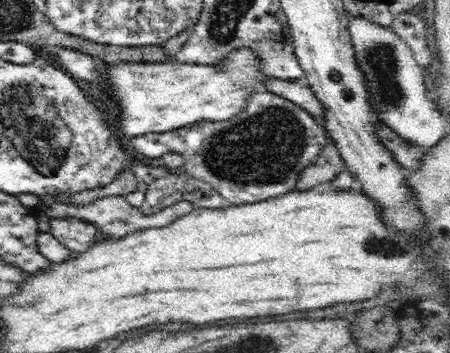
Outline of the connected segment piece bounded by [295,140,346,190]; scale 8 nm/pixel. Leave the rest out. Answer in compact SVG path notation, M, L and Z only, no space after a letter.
M328 140L316 161L301 170L295 188L310 190L316 184L334 180L342 170L346 170L346 168L341 154L338 153L338 147L332 140Z

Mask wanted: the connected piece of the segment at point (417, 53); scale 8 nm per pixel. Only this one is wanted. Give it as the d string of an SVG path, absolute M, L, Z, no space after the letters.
M419 9L404 11L396 16L391 29L412 49L417 63L428 68L432 64L432 52L426 43L426 24Z

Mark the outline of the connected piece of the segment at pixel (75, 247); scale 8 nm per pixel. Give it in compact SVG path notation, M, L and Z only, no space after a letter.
M72 217L49 220L51 233L72 252L82 252L96 240L96 226Z

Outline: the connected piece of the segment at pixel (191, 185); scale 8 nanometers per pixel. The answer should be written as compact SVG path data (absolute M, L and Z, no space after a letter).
M138 161L132 163L129 168L132 169L136 178L142 178L147 184L145 199L140 207L140 210L145 215L160 212L160 210L164 210L168 205L181 200L192 203L194 209L198 207L217 209L223 206L223 198L218 191L214 190L207 182L194 178L183 170L174 171L168 169L168 167L154 167Z

